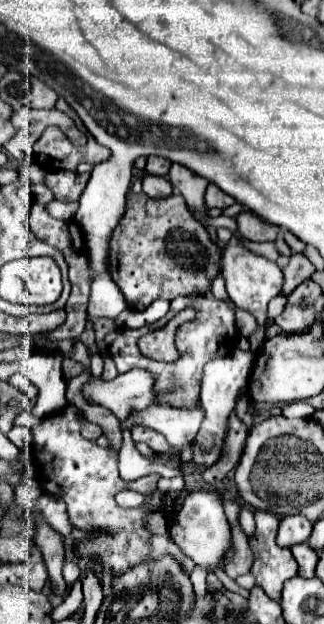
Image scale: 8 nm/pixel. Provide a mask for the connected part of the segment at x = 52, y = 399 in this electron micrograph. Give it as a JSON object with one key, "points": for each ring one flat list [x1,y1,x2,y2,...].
{"points":[[31,353,19,369,33,385,39,387,39,397,31,413,35,417,47,417,67,405,65,379,61,375,61,357,47,353]]}

